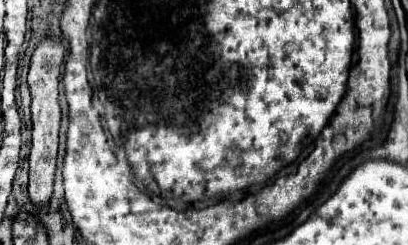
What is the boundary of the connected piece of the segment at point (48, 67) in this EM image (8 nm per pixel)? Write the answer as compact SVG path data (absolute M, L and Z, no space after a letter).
M43 39L43 43L35 49L31 57L31 69L29 69L29 87L31 87L31 115L33 115L33 145L29 155L29 199L33 205L43 207L49 205L53 195L53 175L55 175L55 161L57 161L57 143L59 143L59 121L61 111L57 103L59 95L59 77L62 74L64 57L67 49L61 43L55 43L53 39Z

